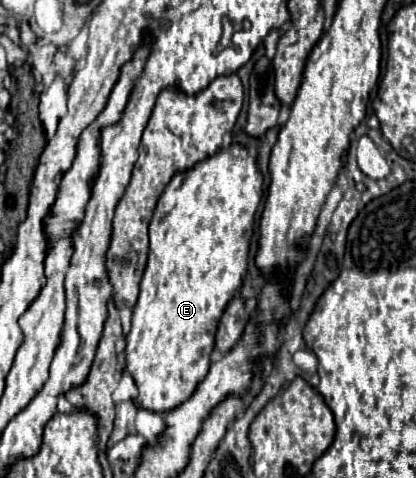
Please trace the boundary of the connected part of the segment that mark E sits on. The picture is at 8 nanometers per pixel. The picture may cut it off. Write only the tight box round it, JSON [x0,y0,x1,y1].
[126,144,262,412]

